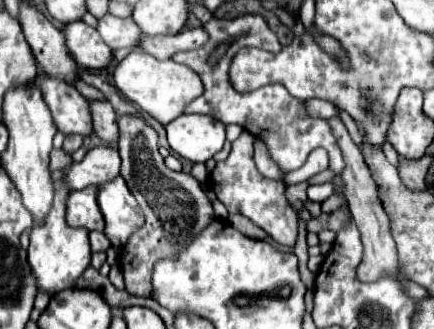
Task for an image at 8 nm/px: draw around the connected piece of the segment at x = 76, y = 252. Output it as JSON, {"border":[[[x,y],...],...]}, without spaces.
{"border":[[[58,185],[56,197],[54,197],[54,207],[50,215],[46,217],[44,223],[34,225],[30,233],[30,247],[28,247],[28,263],[30,269],[34,271],[36,279],[36,289],[38,293],[48,293],[54,295],[58,291],[74,287],[74,283],[82,277],[82,273],[90,267],[90,243],[88,243],[88,233],[84,229],[72,229],[66,225],[64,213],[66,213],[66,197],[68,197],[68,187]]]}

